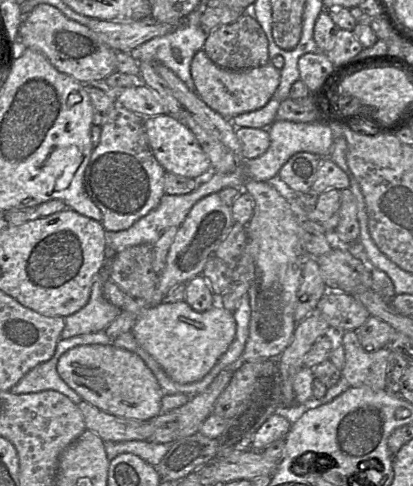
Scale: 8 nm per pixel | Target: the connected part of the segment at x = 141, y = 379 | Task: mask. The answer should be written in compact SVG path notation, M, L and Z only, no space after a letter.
M114 343L80 345L66 351L57 362L57 372L84 401L108 414L149 421L161 413L164 393L153 372L139 355Z

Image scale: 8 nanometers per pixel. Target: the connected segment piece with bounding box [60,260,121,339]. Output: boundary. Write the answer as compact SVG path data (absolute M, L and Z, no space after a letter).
M110 260L106 261L104 269L94 278L87 304L65 317L61 339L103 331L120 314L121 310L103 296L103 284L109 280L109 264Z

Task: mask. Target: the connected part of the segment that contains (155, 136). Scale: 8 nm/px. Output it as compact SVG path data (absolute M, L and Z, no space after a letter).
M168 114L157 115L146 117L144 124L150 149L165 172L194 180L201 180L211 173L208 156L179 118Z

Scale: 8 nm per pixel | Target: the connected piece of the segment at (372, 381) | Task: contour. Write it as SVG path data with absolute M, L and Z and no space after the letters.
M355 331L341 334L345 353L345 365L341 376L351 387L369 386L373 390L386 388L386 371L391 351L384 347L377 351L367 352L358 340Z

